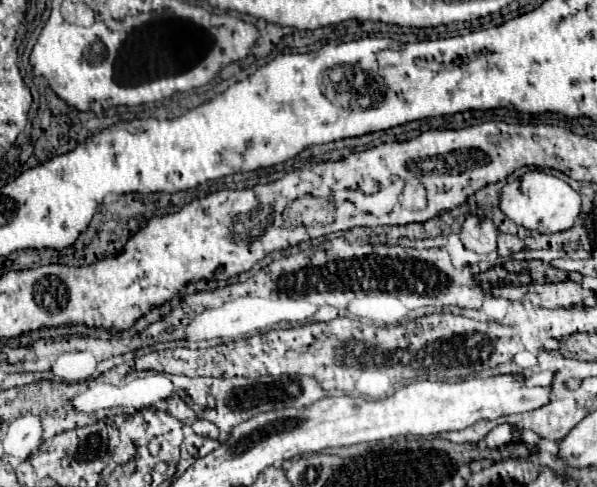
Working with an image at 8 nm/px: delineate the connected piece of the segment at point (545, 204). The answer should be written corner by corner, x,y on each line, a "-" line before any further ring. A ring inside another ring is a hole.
528,171
520,179
508,181
500,189
500,211
516,225
540,233
558,233
570,229
580,213
580,195
562,179
544,171

